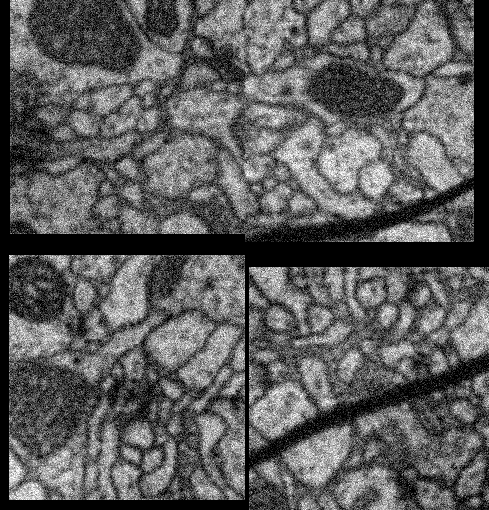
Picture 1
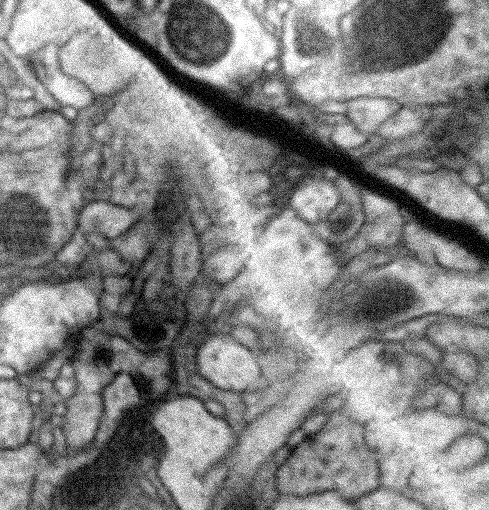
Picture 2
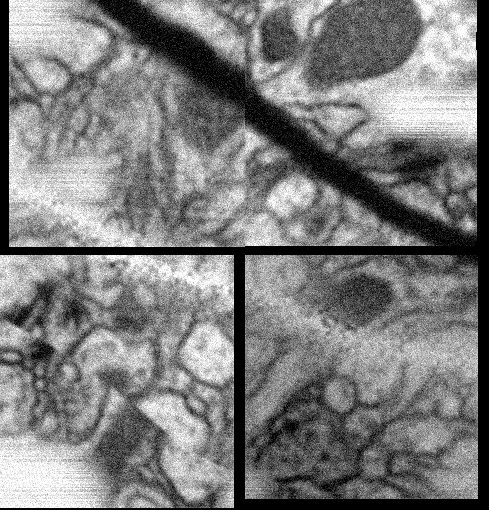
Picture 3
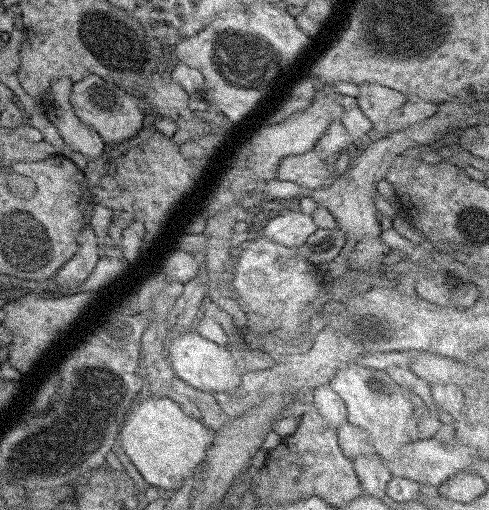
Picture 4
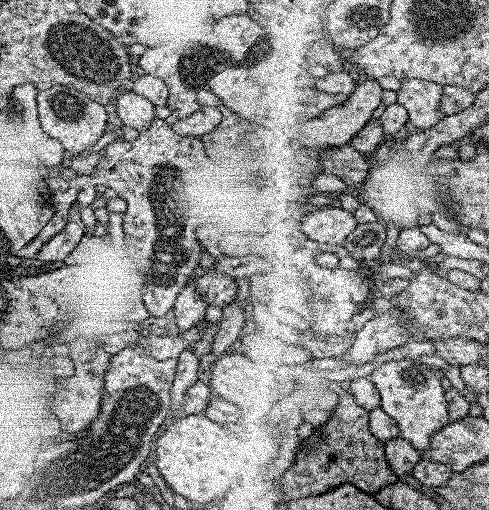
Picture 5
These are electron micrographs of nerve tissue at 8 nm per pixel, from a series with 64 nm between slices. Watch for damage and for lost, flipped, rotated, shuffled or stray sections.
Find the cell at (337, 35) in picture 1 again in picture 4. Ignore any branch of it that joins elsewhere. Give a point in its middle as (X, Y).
(368, 256)

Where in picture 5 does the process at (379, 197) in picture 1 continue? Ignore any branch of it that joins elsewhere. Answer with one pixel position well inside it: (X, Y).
(366, 395)

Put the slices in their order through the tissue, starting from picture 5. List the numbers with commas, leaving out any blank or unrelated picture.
5, 4, 2, 3, 1

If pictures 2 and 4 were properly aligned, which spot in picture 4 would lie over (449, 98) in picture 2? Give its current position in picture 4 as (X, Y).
(452, 97)

